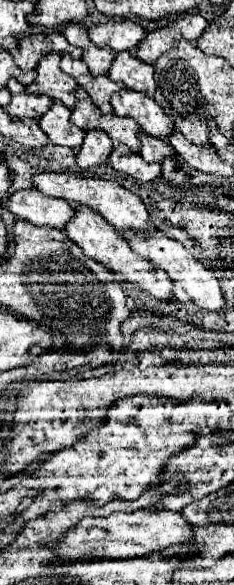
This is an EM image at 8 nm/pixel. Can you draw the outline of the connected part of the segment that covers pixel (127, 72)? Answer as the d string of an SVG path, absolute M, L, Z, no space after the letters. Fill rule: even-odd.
M119 53L115 55L115 61L107 73L107 77L111 81L123 81L125 87L145 93L147 97L153 97L157 85L153 79L153 67L137 61L137 57L133 57L131 53Z

